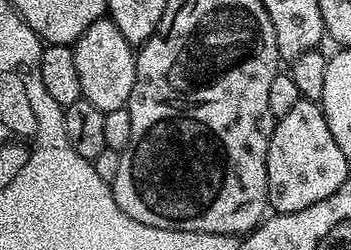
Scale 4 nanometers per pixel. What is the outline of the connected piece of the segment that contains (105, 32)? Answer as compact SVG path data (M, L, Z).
M111 18L96 20L72 45L75 54L75 68L79 70L81 95L99 106L101 112L110 112L126 107L137 81L137 57L134 45L123 38L119 26Z

